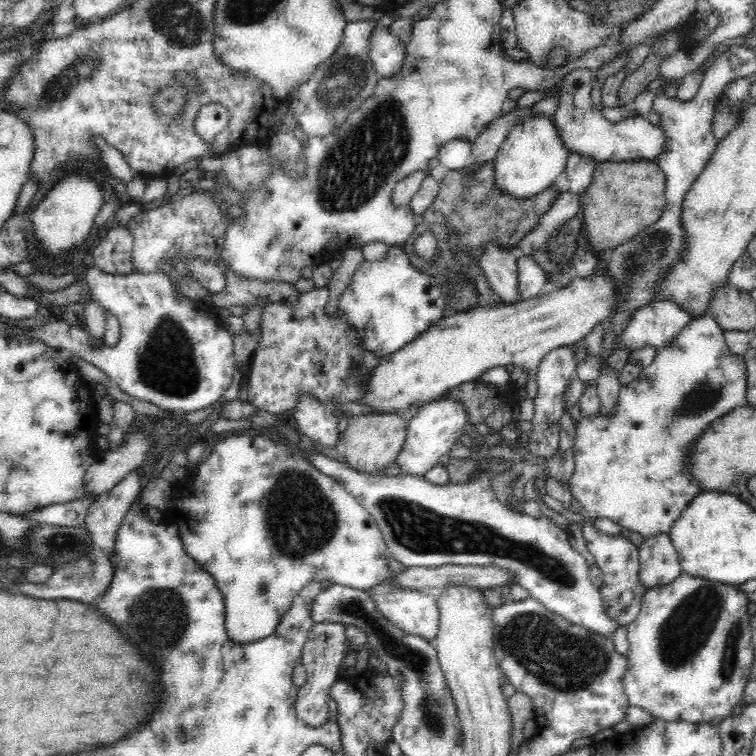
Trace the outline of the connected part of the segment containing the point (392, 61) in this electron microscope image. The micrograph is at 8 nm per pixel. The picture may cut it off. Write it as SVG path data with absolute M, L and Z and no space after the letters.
M374 26L369 40L369 57L380 78L394 78L402 72L406 44L399 41L387 27Z

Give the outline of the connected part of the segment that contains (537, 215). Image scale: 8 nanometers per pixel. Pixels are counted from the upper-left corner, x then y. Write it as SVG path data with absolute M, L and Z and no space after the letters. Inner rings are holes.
M488 160L488 162L482 162L469 170L467 166L459 170L450 170L444 174L441 181L439 182L439 192L434 199L434 202L429 206L427 212L423 216L422 223L416 225L414 232L406 239L406 242L402 245L402 250L407 254L408 260L412 263L413 267L420 269L422 273L432 276L438 281L440 281L440 287L448 299L448 305L452 305L452 312L459 312L455 310L457 305L457 300L455 300L455 294L453 294L453 282L460 279L462 283L468 281L472 287L476 287L474 280L467 277L467 274L462 268L460 268L460 262L456 260L456 255L464 253L467 256L470 256L475 264L479 266L479 258L483 253L483 248L486 245L498 245L502 249L512 249L516 250L517 244L524 238L524 235L527 235L536 225L540 222L540 218L548 212L549 208L552 206L552 203L556 200L559 191L555 187L550 187L537 194L536 196L525 198L525 199L514 199L510 195L506 195L498 189L498 186L494 185L494 165L493 162ZM425 232L440 233L444 237L448 237L448 242L444 244L444 250L442 250L442 258L440 260L434 261L433 263L428 263L424 261L414 253L414 240L418 238L418 235L424 234ZM446 252L448 256L452 258L448 264L446 264Z

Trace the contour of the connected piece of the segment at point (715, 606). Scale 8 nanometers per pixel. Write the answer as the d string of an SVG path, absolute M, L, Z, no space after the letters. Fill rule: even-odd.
M684 572L678 575L672 582L664 586L657 586L644 592L641 606L637 617L627 625L627 638L629 648L625 655L628 661L628 670L623 678L624 691L628 704L640 706L649 712L654 720L666 722L686 722L686 723L710 723L714 718L725 719L732 712L736 712L742 706L746 685L751 675L752 665L755 659L754 647L752 644L751 615L748 613L750 600L738 586L722 584L720 582L705 578L696 578Z

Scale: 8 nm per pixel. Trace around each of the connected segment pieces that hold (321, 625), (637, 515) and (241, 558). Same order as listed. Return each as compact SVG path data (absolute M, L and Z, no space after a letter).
M316 622L310 629L302 651L302 666L307 672L307 681L299 688L296 700L298 718L312 729L321 731L328 720L328 702L330 689L339 679L339 670L343 665L344 658L348 654L348 642L344 634L342 623Z
M713 316L710 317L698 317L692 318L691 321L678 333L678 336L672 341L670 346L659 348L652 361L652 363L644 367L638 377L631 381L625 387L621 387L619 392L619 401L617 402L616 415L614 418L605 418L604 415L598 413L596 418L587 420L582 418L580 424L578 424L576 442L574 443L574 461L575 472L570 478L569 486L572 495L576 501L580 504L581 510L592 520L597 518L608 518L612 522L616 522L618 526L627 528L631 534L636 533L642 535L645 539L663 534L668 535L670 527L674 524L674 521L684 508L686 508L688 502L692 498L699 496L704 491L697 486L686 469L684 469L685 460L681 458L681 451L688 446L692 445L699 437L705 428L707 428L712 422L715 422L718 418L723 418L724 415L731 412L736 407L741 407L747 404L746 402L746 373L743 357L732 354L726 346L724 340L724 332L720 328L720 325L716 322Z
M244 434L241 436L231 435L217 443L210 443L212 452L205 463L199 466L195 474L187 476L187 482L180 486L180 494L174 497L172 494L170 508L162 513L163 520L170 526L178 527L184 551L200 564L206 572L212 575L216 586L224 597L225 604L225 629L228 636L237 644L238 642L254 642L266 638L274 632L278 626L280 617L288 610L292 600L309 582L330 580L330 582L350 587L356 590L366 591L372 586L385 582L390 577L390 567L387 560L387 544L383 539L382 531L372 518L371 514L354 498L342 485L326 474L320 472L310 461L307 454L293 448L292 444L282 445L280 440L272 440L268 436Z

